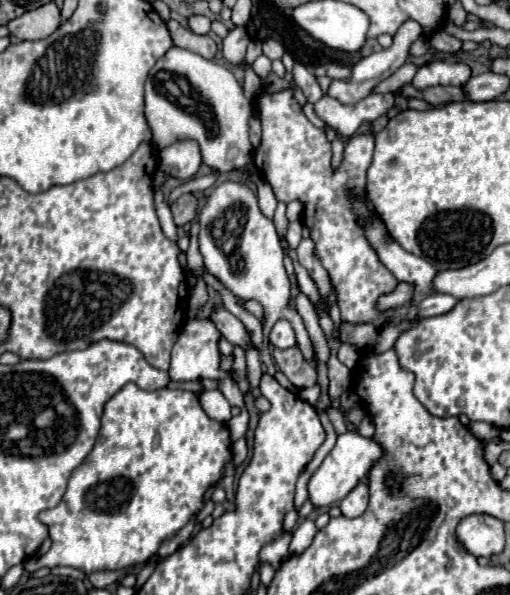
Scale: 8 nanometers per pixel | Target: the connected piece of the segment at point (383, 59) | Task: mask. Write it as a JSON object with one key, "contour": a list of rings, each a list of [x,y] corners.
{"contour":[[[412,19],[404,21],[404,23],[400,25],[400,29],[396,31],[396,35],[392,37],[394,41],[392,41],[392,45],[390,45],[388,49],[378,51],[378,53],[372,53],[372,55],[360,59],[360,61],[352,67],[352,75],[350,75],[348,79],[334,79],[334,81],[332,81],[332,85],[330,85],[330,89],[328,89],[328,95],[334,97],[334,99],[338,99],[338,101],[344,103],[344,105],[356,105],[356,103],[360,103],[362,99],[366,99],[366,97],[374,91],[374,87],[376,87],[380,81],[388,79],[398,67],[402,67],[402,65],[406,63],[406,59],[408,59],[408,55],[410,55],[410,45],[412,45],[416,39],[420,39],[420,37],[424,37],[424,27],[422,27],[420,23],[416,23],[416,21],[412,21]]]}

